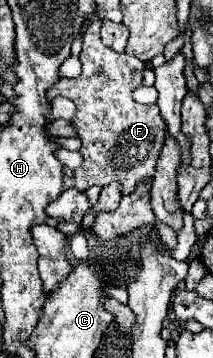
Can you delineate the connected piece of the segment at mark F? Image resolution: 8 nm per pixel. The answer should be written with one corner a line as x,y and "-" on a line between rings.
93,16
83,36
83,50
79,60
83,62
81,76
73,80
59,80
53,90
59,90
65,98
77,104
77,116
73,126
81,138
83,166
75,170
75,188
85,192
89,186
113,181
119,184
137,184
145,174
155,172
157,156
165,144
167,124
159,114
159,106
143,106
133,100
133,90
141,84
145,64
129,54
117,54
101,42
99,36
101,18

